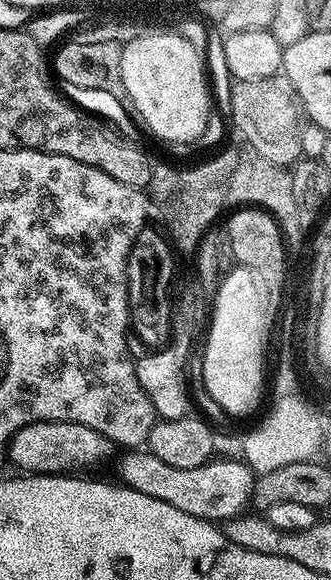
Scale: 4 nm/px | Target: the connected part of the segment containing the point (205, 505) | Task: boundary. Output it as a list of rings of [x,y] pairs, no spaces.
[[[127,449],[122,452],[123,455],[119,459],[119,479],[118,482],[122,484],[124,487],[128,487],[129,489],[135,489],[137,493],[145,493],[145,497],[157,497],[157,501],[165,501],[165,505],[173,505],[173,509],[181,509],[181,513],[189,513],[193,517],[197,517],[198,519],[206,519],[208,521],[228,521],[230,519],[236,519],[239,515],[244,514],[248,510],[247,506],[250,508],[253,503],[253,496],[255,493],[255,480],[257,475],[251,468],[247,465],[247,463],[243,461],[238,461],[238,463],[234,463],[231,459],[223,459],[218,463],[218,461],[212,461],[206,463],[205,465],[201,465],[197,469],[173,469],[173,465],[165,465],[165,461],[161,461],[157,456],[154,455],[149,450],[146,449]]]

